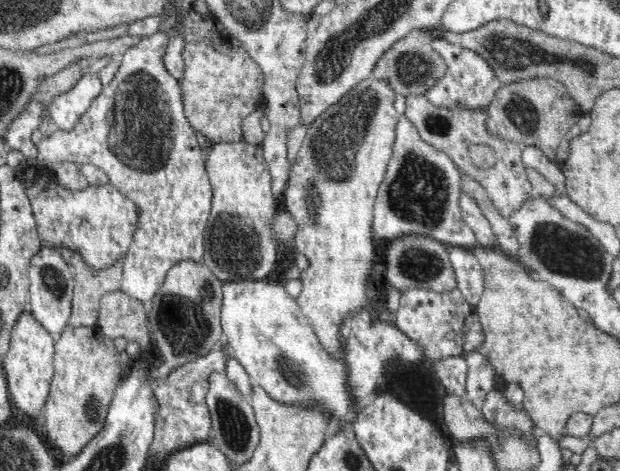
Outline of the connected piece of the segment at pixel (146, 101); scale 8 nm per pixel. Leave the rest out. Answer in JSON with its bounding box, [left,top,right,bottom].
[35,25,212,302]

